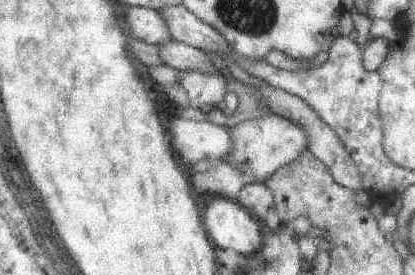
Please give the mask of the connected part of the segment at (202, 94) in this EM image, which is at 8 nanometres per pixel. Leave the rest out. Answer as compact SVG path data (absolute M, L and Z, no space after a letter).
M179 72L177 75L181 80L180 85L185 89L189 106L195 110L204 110L218 107L229 90L228 76L221 72L201 74L201 72Z

